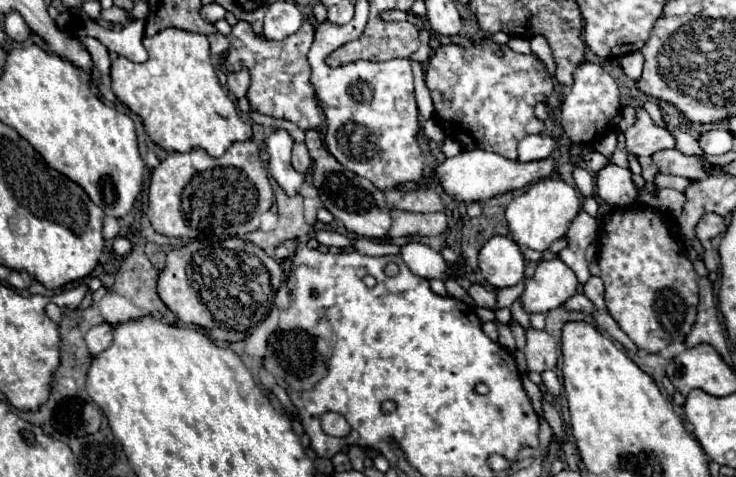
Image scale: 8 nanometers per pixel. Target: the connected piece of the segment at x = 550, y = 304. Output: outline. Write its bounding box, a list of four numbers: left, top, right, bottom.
[520,259,578,313]

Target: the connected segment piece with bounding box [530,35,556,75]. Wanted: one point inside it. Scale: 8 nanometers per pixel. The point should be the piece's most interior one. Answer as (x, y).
(540, 47)

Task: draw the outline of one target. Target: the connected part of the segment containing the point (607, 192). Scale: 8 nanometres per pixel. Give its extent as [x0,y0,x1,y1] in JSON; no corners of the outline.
[596,163,638,209]

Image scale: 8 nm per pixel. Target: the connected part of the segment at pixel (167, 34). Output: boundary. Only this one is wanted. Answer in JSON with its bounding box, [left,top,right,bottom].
[112,29,252,157]

